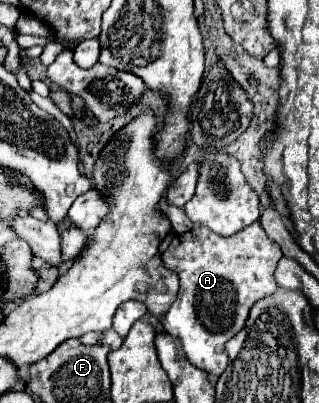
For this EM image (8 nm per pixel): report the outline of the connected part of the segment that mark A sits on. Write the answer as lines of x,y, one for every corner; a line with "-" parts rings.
259,222
243,228
243,232
237,232
233,236
219,236
209,228
191,228
185,234
177,234
169,248
163,252
161,260
165,264
167,270
175,272
179,276
179,294
175,298
175,302
171,304
171,308
161,316
161,324
165,328
167,334
175,336
181,340
183,352
187,356
187,360
205,370
211,376
221,376
227,368
227,350
225,350
225,342
235,336
235,332
239,332
239,328
243,328
247,316
249,316
249,308
255,304
255,300
275,292
277,282
273,278
275,266
281,258
281,248
279,244
275,244
275,240
271,240
263,226

